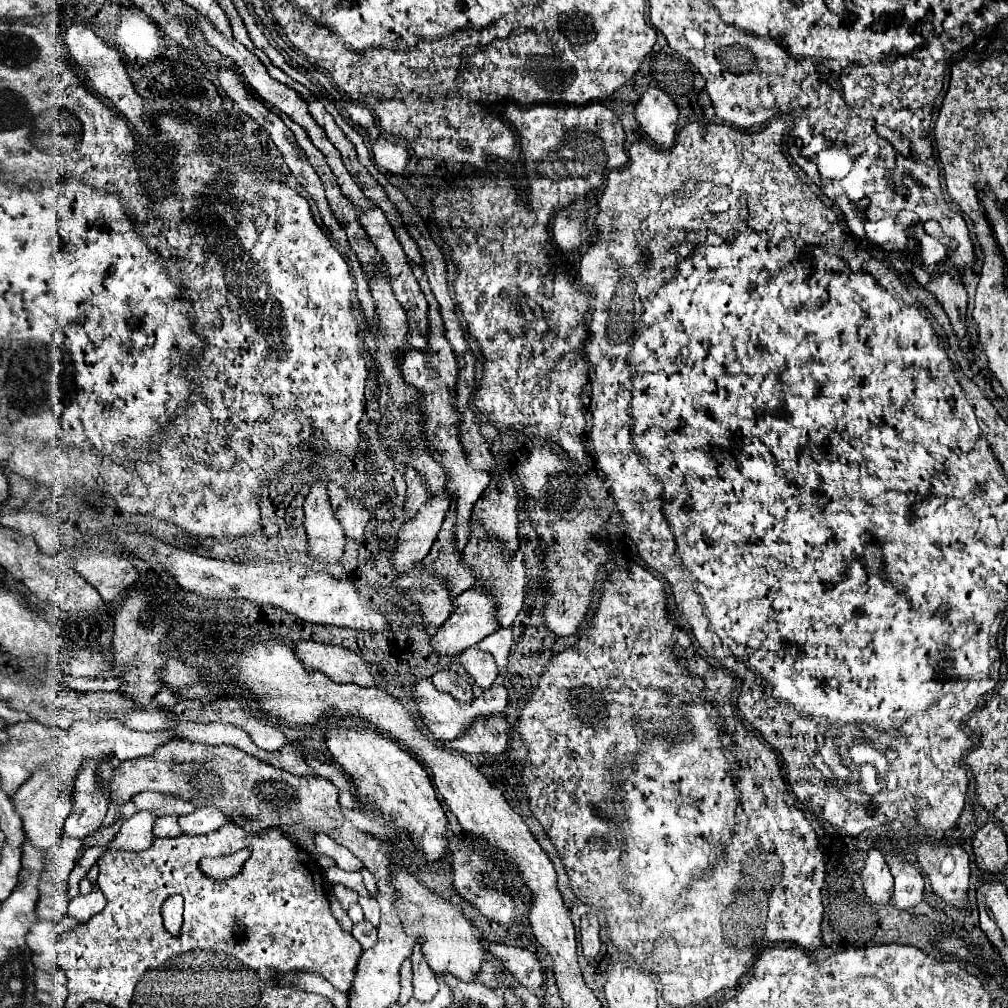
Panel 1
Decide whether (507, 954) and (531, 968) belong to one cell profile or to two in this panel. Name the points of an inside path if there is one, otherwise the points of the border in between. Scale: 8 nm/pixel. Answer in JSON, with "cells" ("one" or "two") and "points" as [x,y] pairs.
{"cells":"one","points":[[520,959]]}

